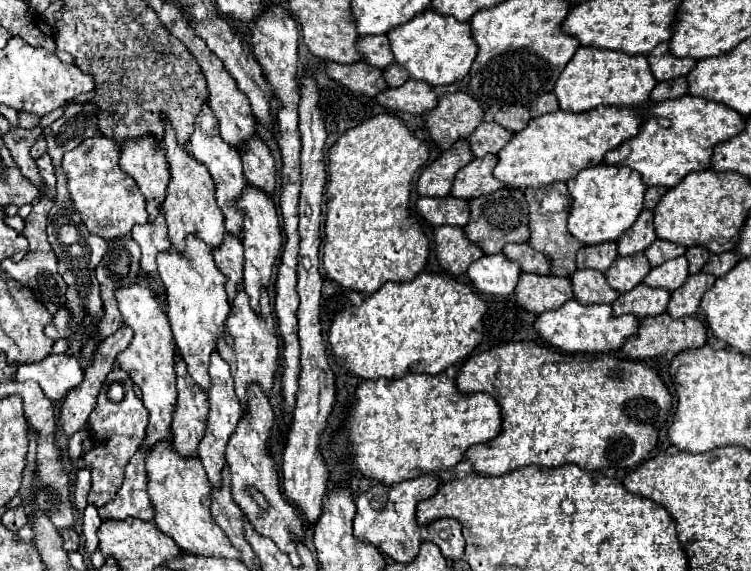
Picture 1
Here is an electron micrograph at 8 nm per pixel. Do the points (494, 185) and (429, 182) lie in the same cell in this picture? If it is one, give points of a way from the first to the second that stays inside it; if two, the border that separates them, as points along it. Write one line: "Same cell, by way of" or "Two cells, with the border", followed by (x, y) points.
Two cells, with the border (451, 194), (454, 179), (457, 177), (458, 171), (460, 171), (462, 167), (469, 165), (470, 161), (472, 161), (472, 159), (475, 158)

